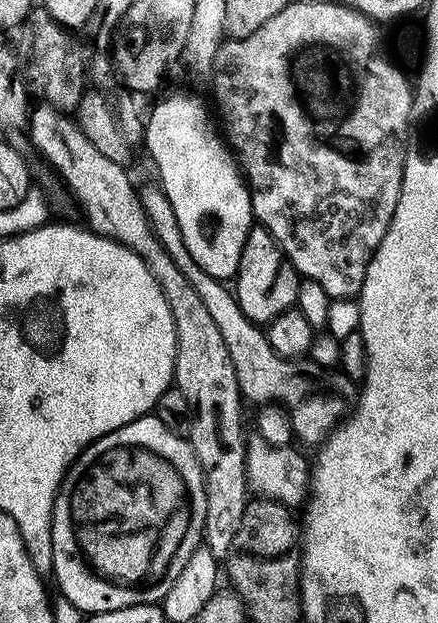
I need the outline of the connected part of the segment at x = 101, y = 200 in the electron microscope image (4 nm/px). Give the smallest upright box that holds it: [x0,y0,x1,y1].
[29,102,249,558]

